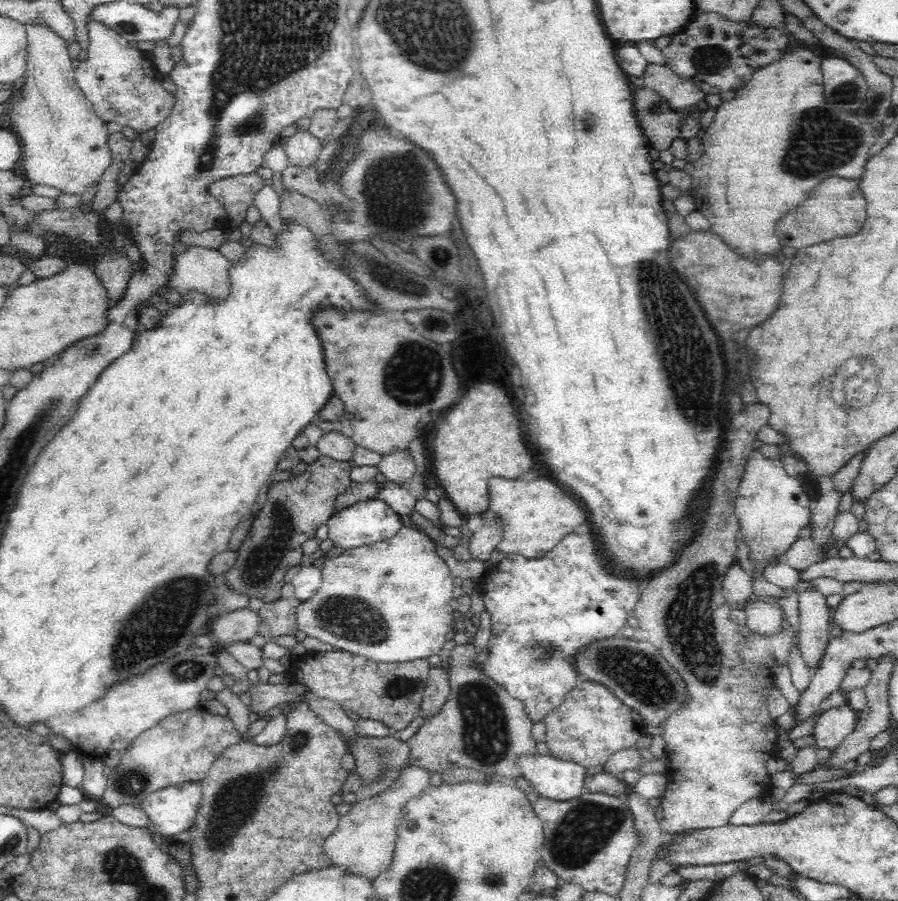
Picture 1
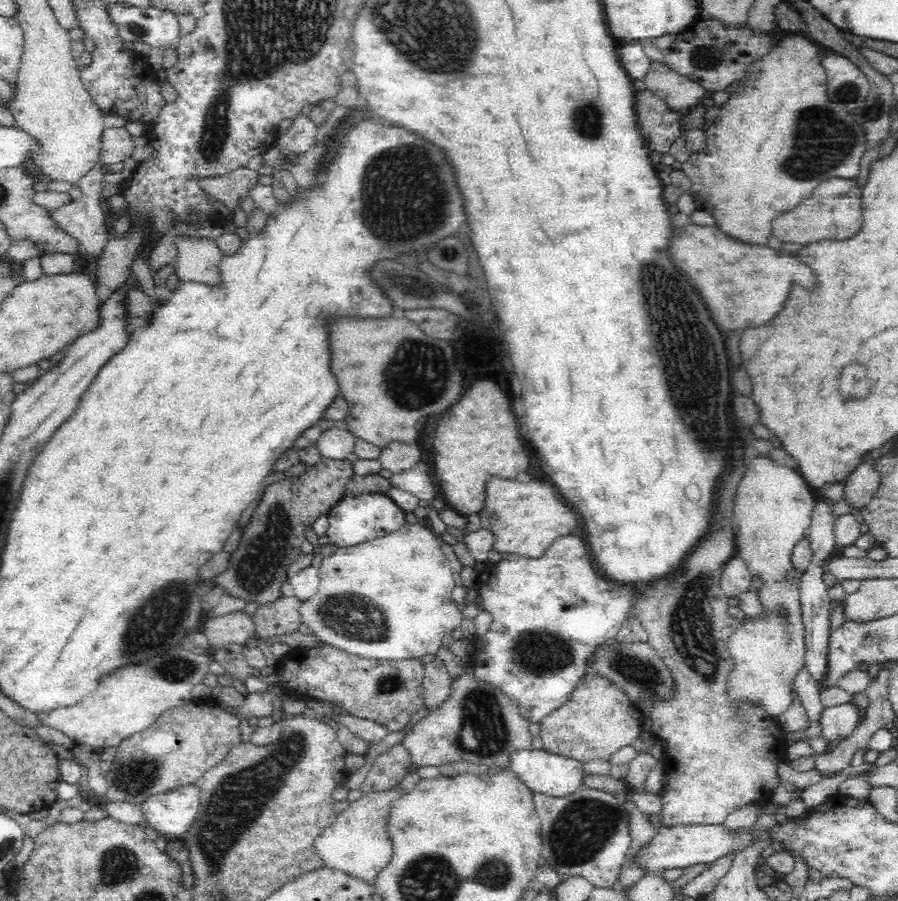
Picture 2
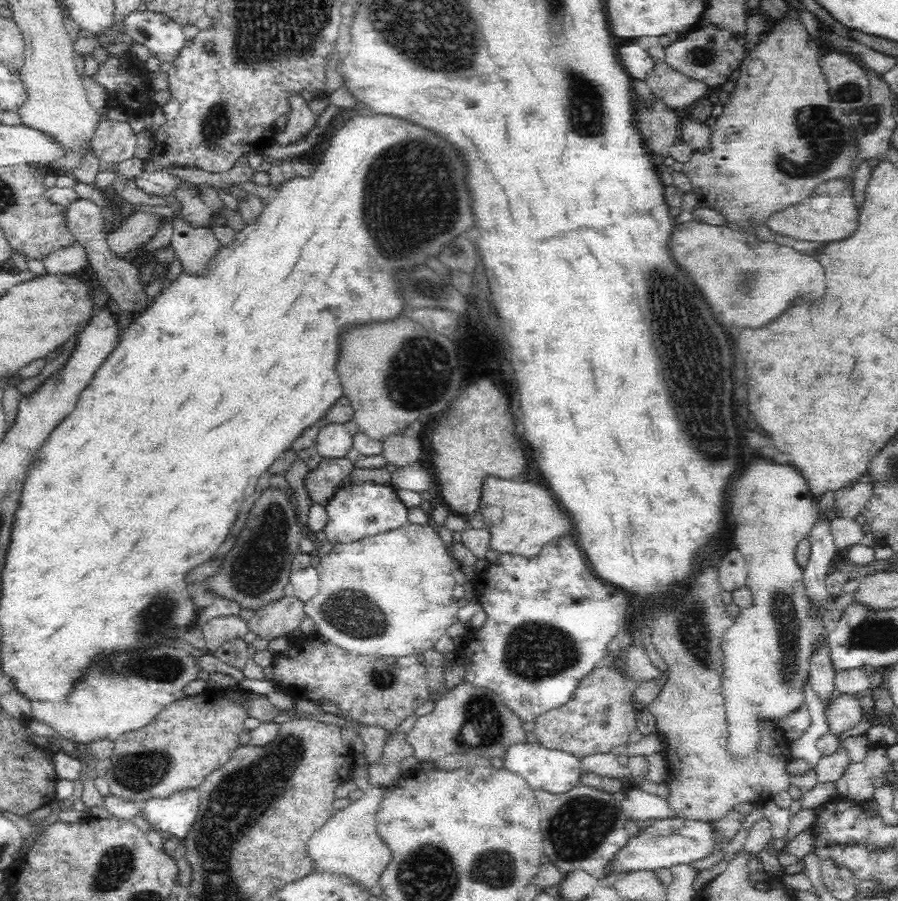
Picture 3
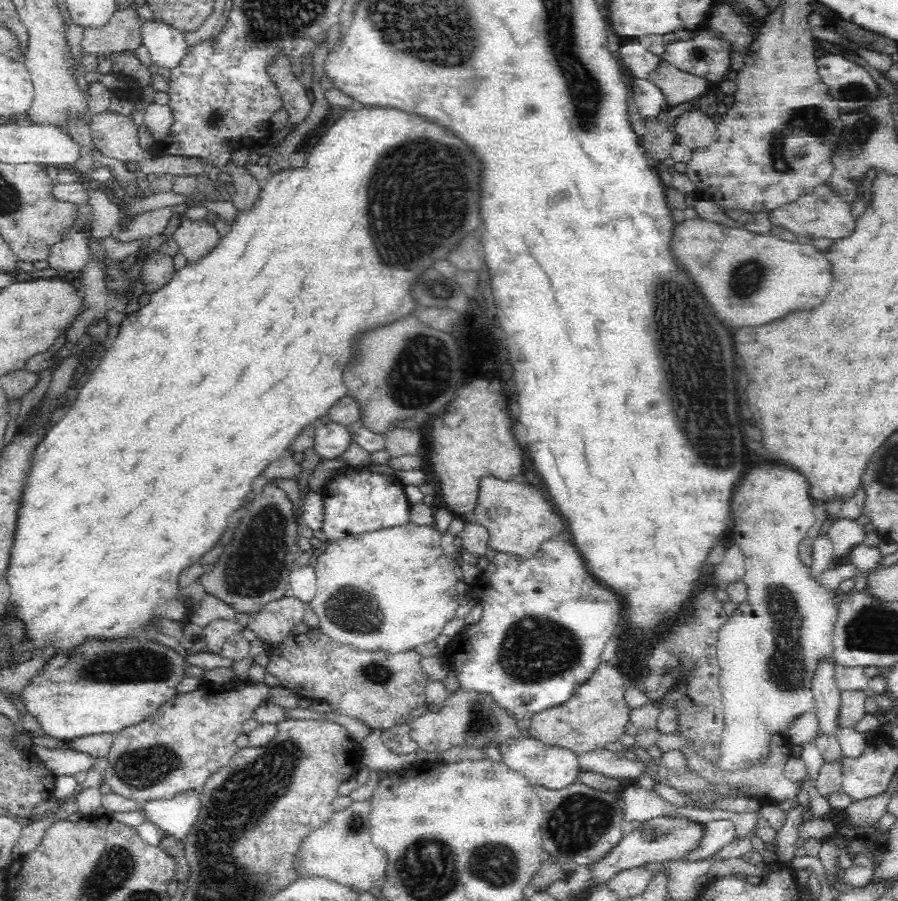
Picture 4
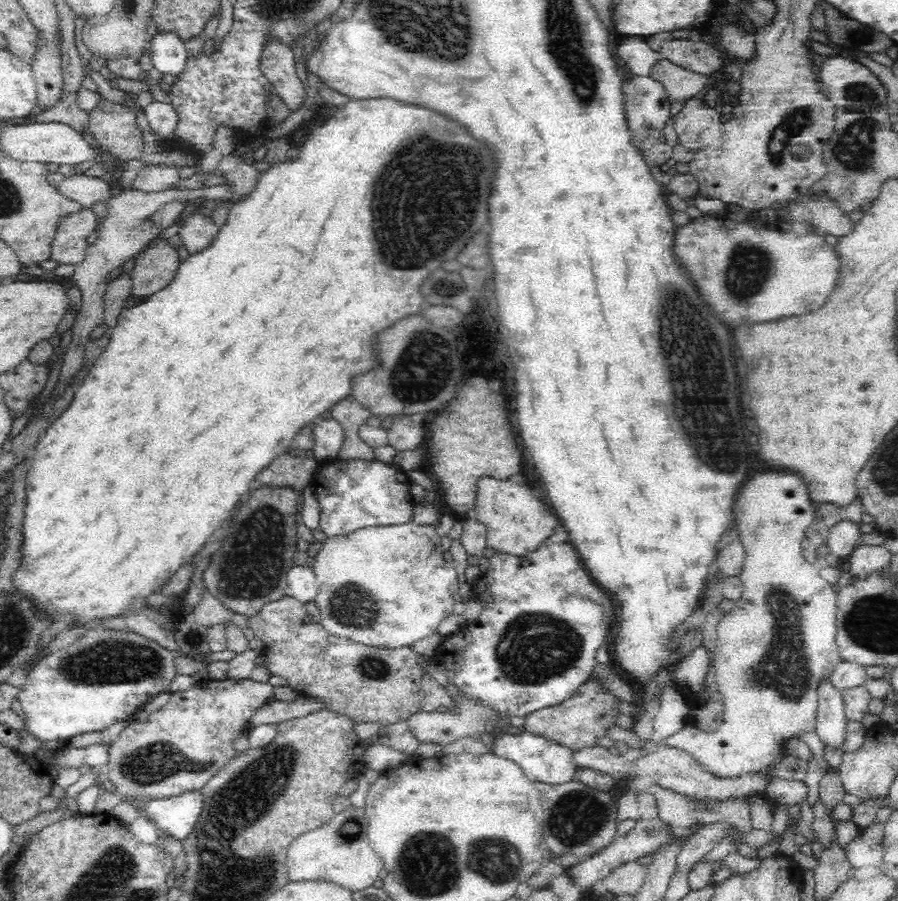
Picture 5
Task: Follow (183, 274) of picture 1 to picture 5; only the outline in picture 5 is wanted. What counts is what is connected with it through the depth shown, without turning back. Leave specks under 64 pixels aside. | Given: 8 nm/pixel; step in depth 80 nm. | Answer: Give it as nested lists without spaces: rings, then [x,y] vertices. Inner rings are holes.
[[[196,211],[182,220],[179,236],[188,252],[192,254],[206,248],[214,241],[218,232],[218,225],[214,223],[212,217]]]

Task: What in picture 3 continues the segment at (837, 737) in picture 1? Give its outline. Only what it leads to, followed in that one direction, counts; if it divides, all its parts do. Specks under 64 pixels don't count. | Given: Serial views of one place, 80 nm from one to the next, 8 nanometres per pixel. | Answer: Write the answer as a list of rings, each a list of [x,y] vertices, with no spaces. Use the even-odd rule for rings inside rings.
[[[846,693],[834,699],[829,712],[826,713],[830,732],[838,735],[854,728],[858,722],[865,719],[861,703],[862,699]]]

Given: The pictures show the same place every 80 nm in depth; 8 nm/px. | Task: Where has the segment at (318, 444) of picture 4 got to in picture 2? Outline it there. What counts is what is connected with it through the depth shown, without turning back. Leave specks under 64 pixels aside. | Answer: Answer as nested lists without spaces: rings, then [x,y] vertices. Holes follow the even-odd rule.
[[[344,425],[336,428],[328,428],[318,438],[316,449],[320,451],[321,457],[330,459],[347,459],[355,448],[355,437]]]

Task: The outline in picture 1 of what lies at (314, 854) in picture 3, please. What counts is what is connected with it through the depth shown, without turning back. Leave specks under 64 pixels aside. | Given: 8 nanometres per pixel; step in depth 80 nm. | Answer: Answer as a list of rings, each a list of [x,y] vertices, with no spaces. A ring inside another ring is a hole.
[[[410,765],[388,790],[355,801],[347,814],[338,816],[337,827],[322,841],[322,852],[332,865],[373,881],[392,862],[400,807],[428,783],[430,773]]]

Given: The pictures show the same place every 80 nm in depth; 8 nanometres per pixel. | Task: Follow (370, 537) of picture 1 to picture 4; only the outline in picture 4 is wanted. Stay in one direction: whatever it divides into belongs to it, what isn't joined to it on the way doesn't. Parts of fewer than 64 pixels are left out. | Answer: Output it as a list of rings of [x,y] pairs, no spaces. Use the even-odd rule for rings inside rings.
[[[355,466],[334,472],[319,492],[324,506],[322,532],[330,540],[338,540],[356,533],[407,524],[412,505],[404,488],[404,483],[394,473],[384,474]]]

